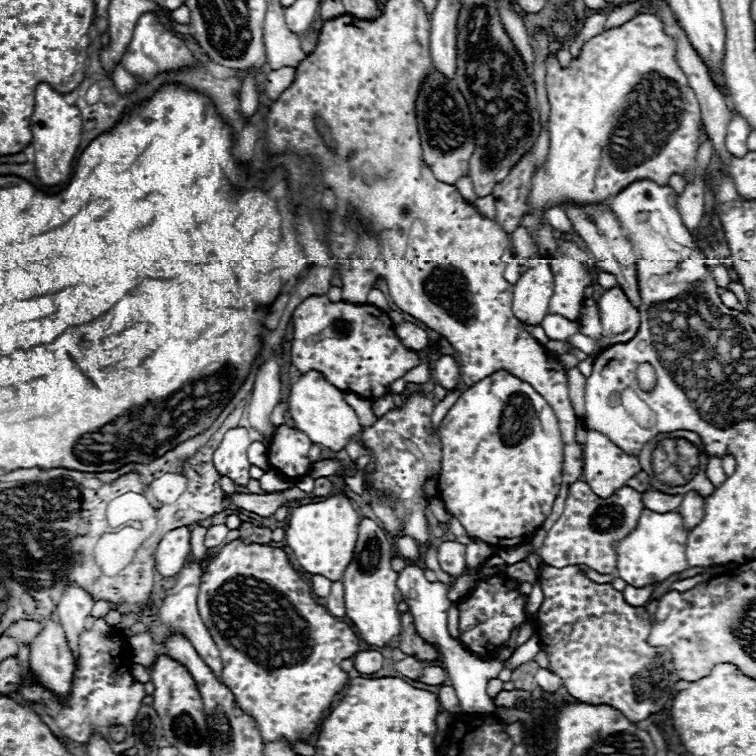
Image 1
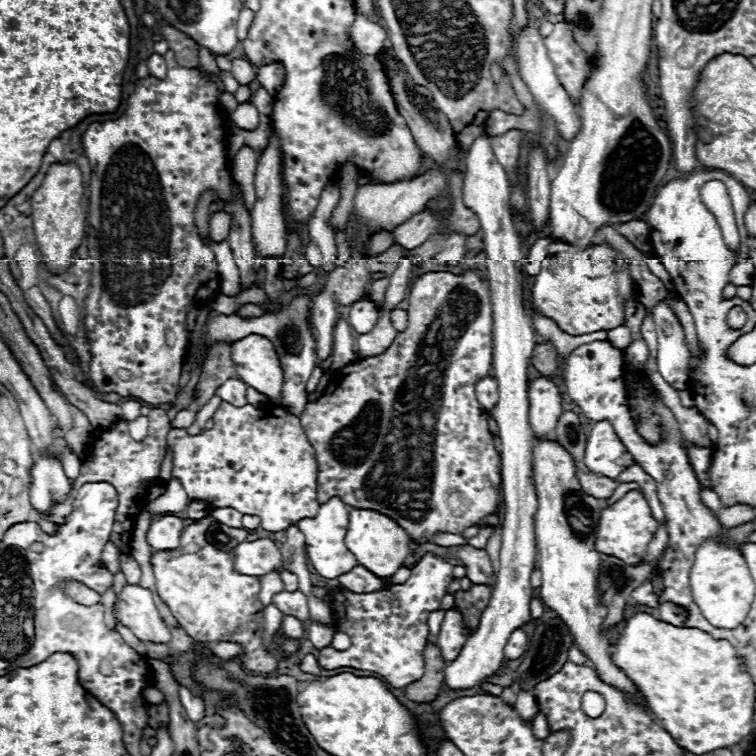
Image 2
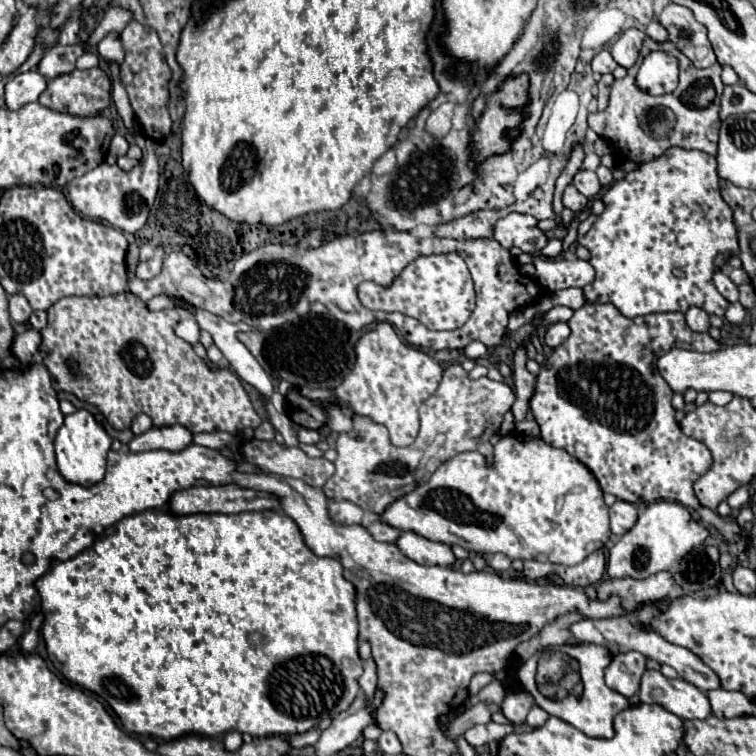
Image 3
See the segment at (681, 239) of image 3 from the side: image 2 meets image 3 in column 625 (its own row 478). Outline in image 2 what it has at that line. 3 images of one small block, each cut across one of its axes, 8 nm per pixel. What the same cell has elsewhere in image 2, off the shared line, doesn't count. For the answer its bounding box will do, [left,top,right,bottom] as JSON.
[166,402,320,532]

